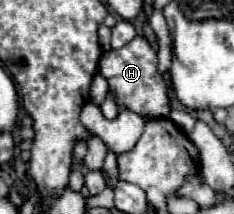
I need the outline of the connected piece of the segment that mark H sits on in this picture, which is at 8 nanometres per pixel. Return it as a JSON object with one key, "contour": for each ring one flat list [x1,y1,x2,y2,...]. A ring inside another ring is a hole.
{"contour":[[135,36,123,48,105,54,99,62,99,74,103,74,109,80,109,88,117,94,119,106,125,106,141,116,151,116,151,118,169,116,167,84,157,72,157,54,143,36]]}

